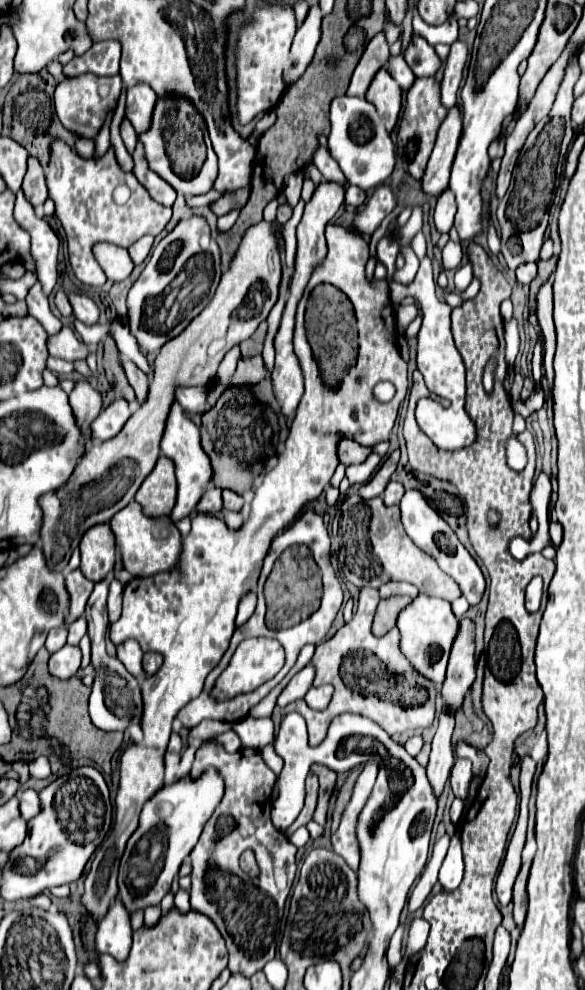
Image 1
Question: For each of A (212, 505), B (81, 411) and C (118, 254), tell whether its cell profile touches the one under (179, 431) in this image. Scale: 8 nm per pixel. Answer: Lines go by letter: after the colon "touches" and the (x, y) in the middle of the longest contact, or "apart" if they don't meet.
A: touches (200, 498)
B: apart
C: apart

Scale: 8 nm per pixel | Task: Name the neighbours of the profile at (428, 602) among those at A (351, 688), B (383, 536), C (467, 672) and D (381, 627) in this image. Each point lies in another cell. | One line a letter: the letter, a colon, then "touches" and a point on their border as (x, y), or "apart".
A: touches (417, 673)
B: touches (435, 596)
C: touches (449, 653)
D: touches (401, 611)

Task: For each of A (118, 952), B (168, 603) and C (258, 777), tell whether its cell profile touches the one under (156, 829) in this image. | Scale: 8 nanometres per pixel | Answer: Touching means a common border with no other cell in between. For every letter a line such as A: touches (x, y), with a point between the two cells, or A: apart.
A: touches (123, 905)
B: touches (129, 839)
C: touches (215, 807)

